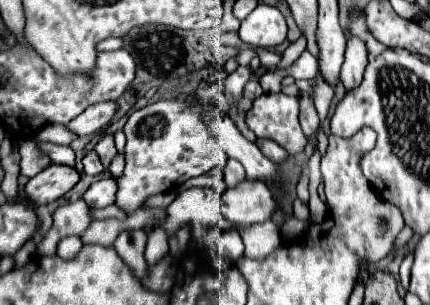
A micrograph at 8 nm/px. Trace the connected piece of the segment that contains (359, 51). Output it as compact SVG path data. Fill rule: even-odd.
M349 37L347 51L345 51L345 63L341 67L341 81L347 91L353 91L355 87L359 87L365 65L367 65L367 49L365 49L363 41Z

